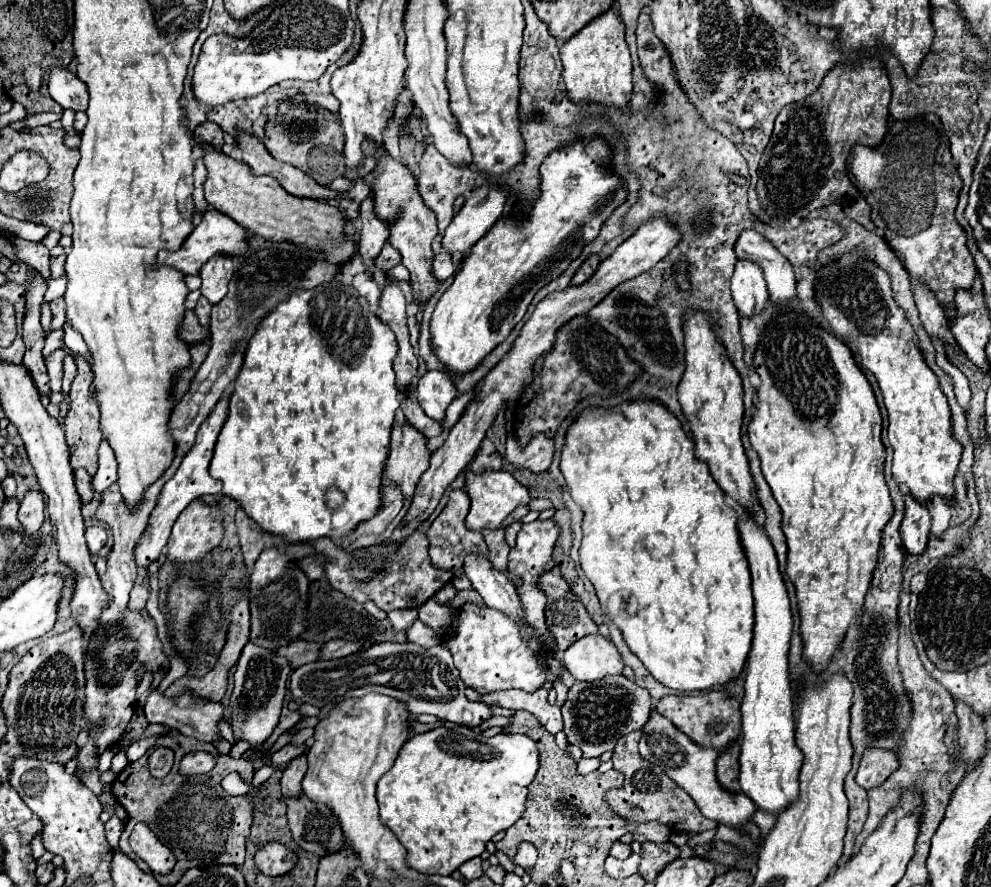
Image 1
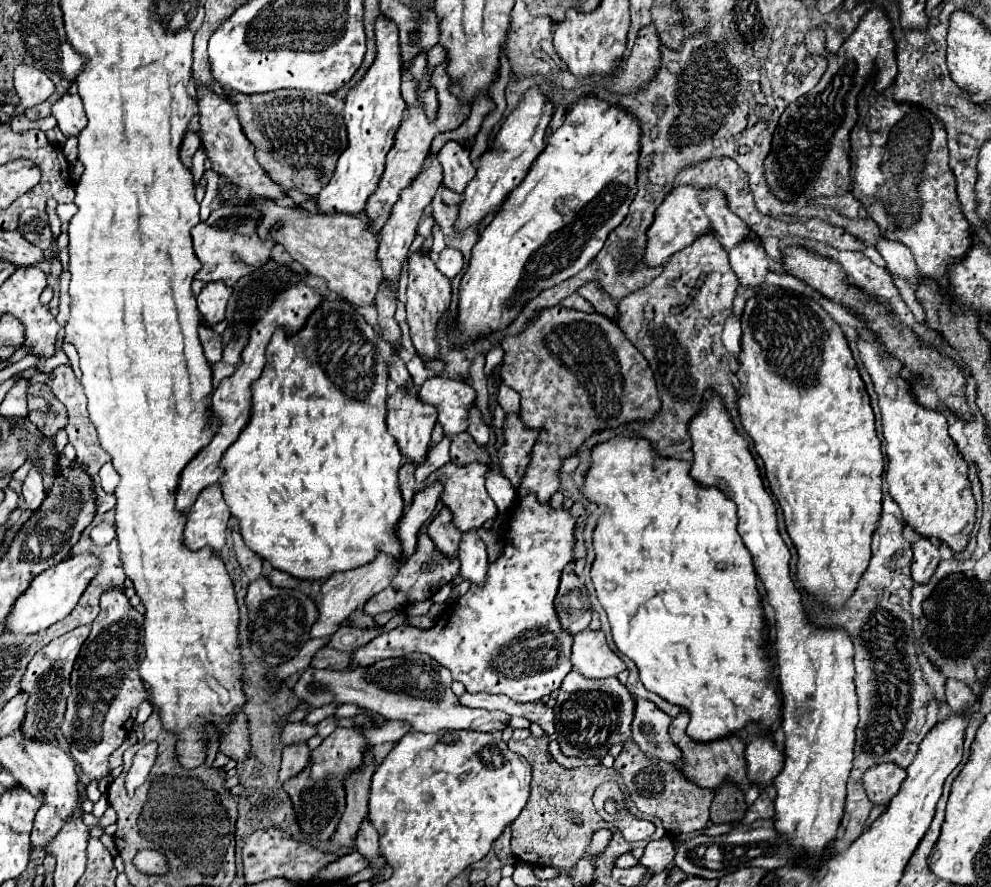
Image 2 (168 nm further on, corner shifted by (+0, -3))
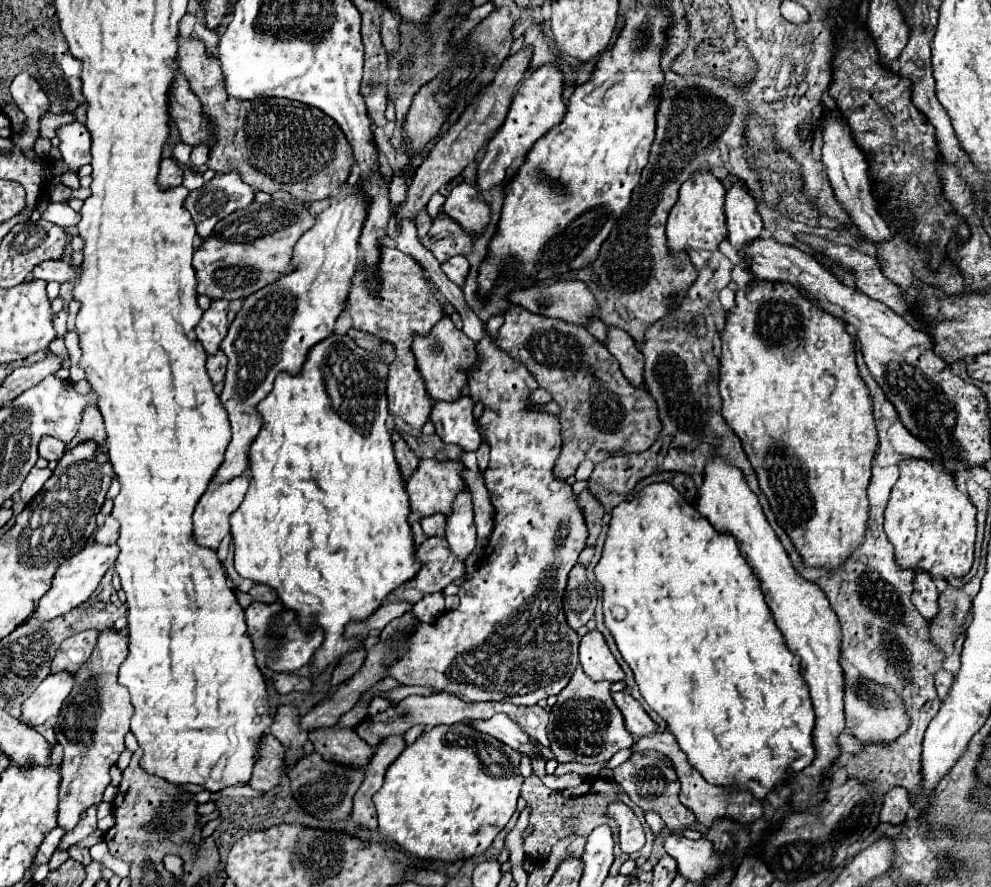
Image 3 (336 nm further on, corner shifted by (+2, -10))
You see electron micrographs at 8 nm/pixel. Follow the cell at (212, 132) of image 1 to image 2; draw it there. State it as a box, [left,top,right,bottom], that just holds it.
[180,131,204,165]

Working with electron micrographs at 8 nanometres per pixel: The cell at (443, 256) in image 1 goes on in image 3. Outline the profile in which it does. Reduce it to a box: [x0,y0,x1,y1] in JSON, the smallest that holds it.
[442,256,470,286]

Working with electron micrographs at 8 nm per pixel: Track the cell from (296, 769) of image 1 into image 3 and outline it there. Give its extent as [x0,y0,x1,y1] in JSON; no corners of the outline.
[270,704,308,758]

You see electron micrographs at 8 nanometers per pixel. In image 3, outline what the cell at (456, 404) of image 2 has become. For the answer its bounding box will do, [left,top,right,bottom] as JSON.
[430,396,482,452]

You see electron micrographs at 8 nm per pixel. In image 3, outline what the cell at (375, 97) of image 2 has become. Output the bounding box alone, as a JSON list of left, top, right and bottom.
[212,184,368,486]

